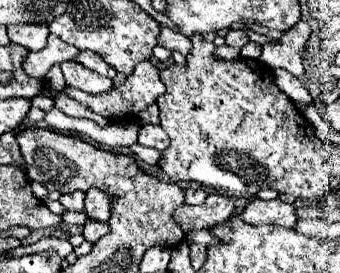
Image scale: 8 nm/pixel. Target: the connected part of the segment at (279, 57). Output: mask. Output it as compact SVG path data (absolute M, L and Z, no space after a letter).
M299 20L291 30L283 34L283 38L277 44L265 44L261 62L269 68L283 68L291 72L293 76L301 78L305 74L305 68L301 64L301 50L307 44L311 34L311 28L305 20Z

